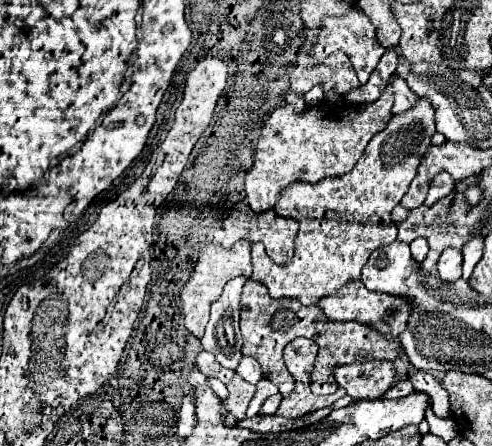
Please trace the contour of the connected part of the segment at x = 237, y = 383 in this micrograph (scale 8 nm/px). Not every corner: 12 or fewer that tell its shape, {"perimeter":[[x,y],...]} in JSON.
{"perimeter":[[239,374],[227,384],[223,406],[237,420],[255,394]]}

